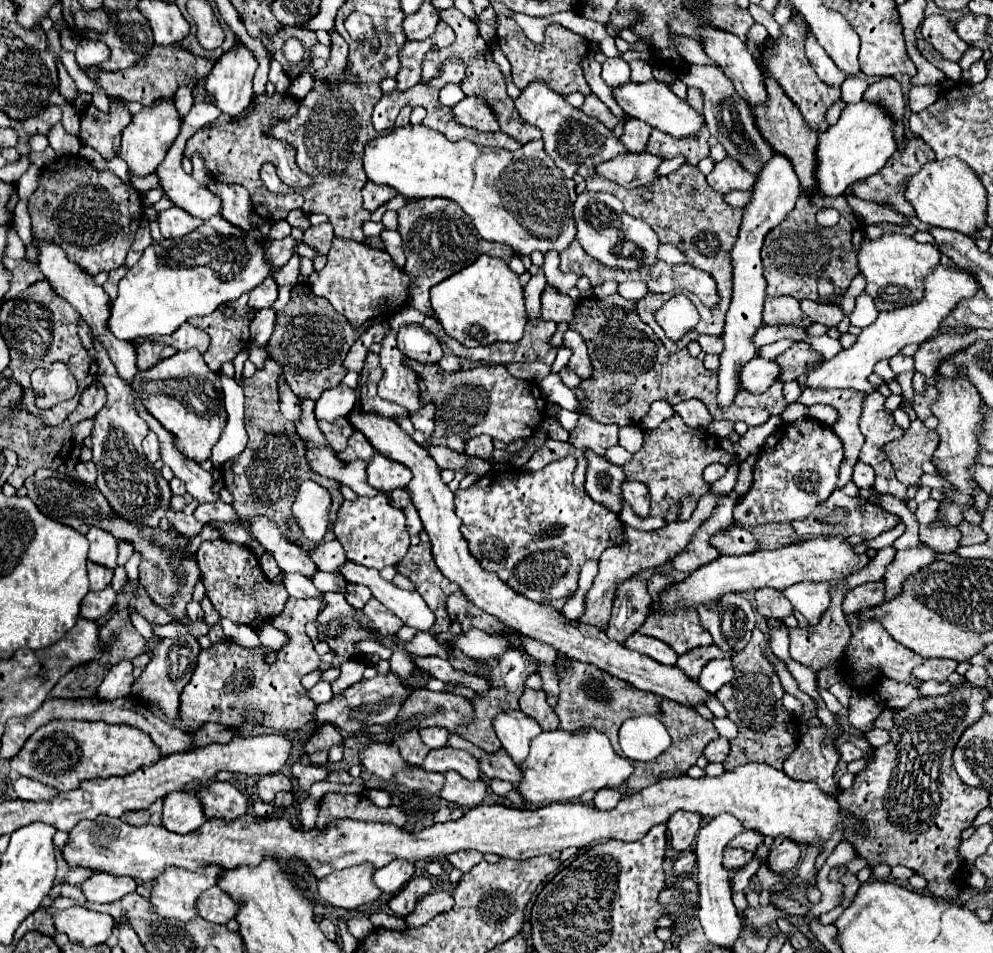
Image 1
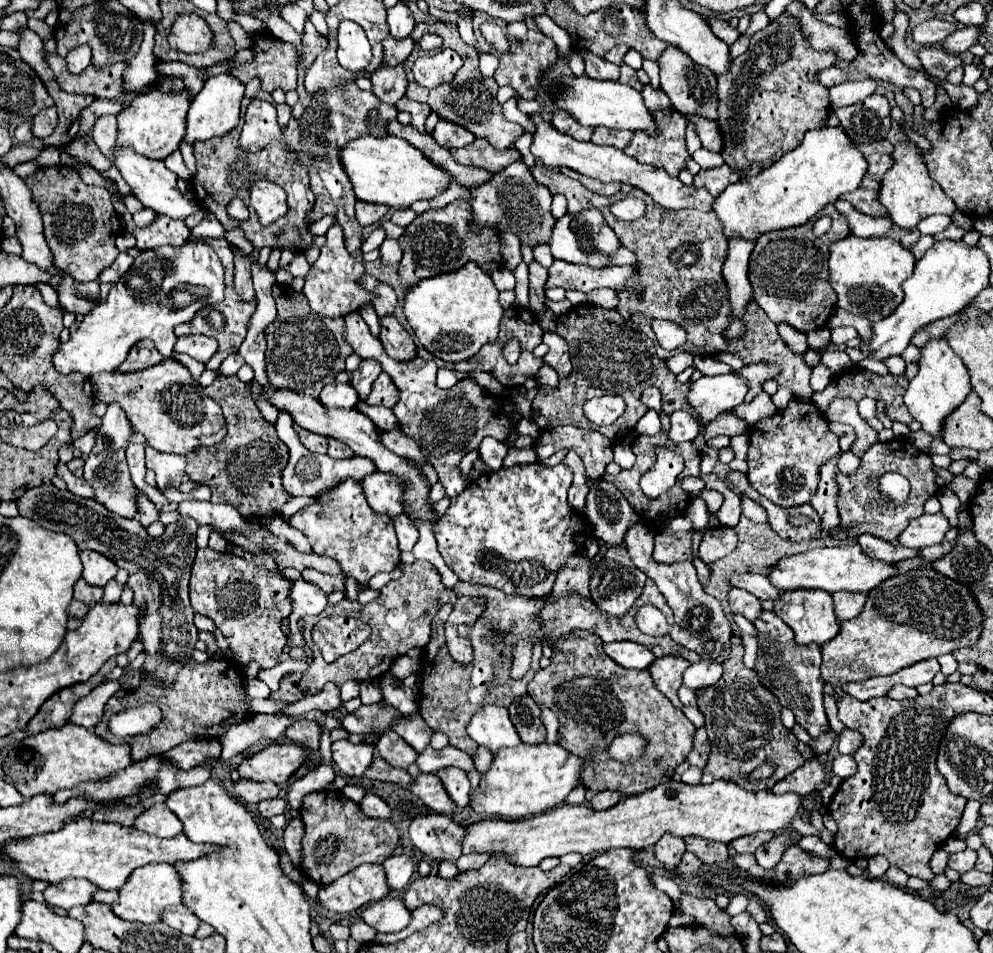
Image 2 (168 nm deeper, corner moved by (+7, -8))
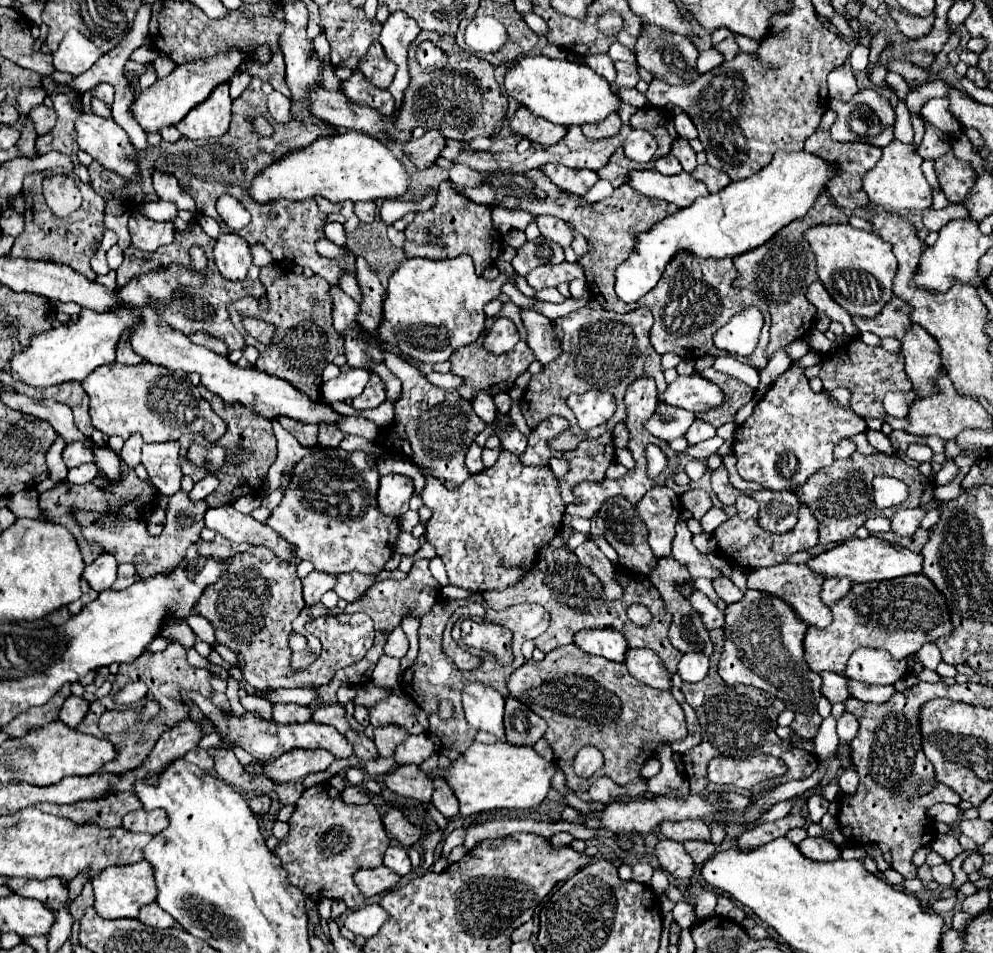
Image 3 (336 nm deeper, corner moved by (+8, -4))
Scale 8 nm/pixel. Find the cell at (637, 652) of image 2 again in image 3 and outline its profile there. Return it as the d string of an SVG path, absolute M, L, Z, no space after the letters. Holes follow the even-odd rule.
M585 628L581 632L575 632L573 644L585 654L603 656L613 662L623 662L623 652L627 652L627 640L623 640L621 632L611 628Z

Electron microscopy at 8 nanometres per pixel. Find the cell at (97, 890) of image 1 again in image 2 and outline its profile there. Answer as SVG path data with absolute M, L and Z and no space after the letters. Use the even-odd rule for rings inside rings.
M84 878L62 880L60 884L54 884L54 886L46 888L44 898L46 898L46 904L60 906L60 908L68 910L68 908L74 908L74 906L90 904L92 896L98 890L100 888L96 884L92 884L90 880L84 880Z

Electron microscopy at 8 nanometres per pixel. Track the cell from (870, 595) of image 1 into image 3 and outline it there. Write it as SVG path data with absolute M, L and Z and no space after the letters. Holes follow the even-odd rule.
M825 578L819 598L823 604L831 606L831 604L835 604L835 600L839 600L839 596L845 596L849 592L849 588L851 588L851 580L847 580L847 578Z

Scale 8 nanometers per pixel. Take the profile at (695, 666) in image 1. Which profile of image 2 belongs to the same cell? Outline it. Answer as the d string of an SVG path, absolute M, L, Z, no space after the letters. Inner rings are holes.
M664 656L664 658L658 658L656 664L652 664L652 668L648 668L648 672L652 674L652 680L654 680L656 688L678 710L682 710L682 702L678 698L678 688L682 686L682 674L684 674L684 670L688 666L690 666L690 662L686 658L680 658L680 656Z

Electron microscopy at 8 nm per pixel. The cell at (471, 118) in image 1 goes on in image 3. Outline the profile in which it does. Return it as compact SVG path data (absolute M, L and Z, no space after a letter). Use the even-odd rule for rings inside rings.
M425 132L425 136L421 136L419 140L411 138L407 144L403 144L403 154L417 168L427 168L441 154L443 146L445 146L445 140L443 136L439 136L439 132Z

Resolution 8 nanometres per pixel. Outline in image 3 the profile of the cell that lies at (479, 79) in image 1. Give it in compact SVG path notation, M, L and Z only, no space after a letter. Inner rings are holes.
M423 30L411 42L409 66L411 66L409 68L411 82L403 92L403 104L399 112L395 112L395 120L393 120L393 128L397 132L411 132L415 128L439 130L445 138L451 140L471 140L471 138L495 134L495 122L503 120L507 112L507 96L501 92L501 86L493 76L493 66L487 60L459 48L455 36ZM423 40L433 42L449 56L449 64L445 68L433 74L421 72L415 52Z

